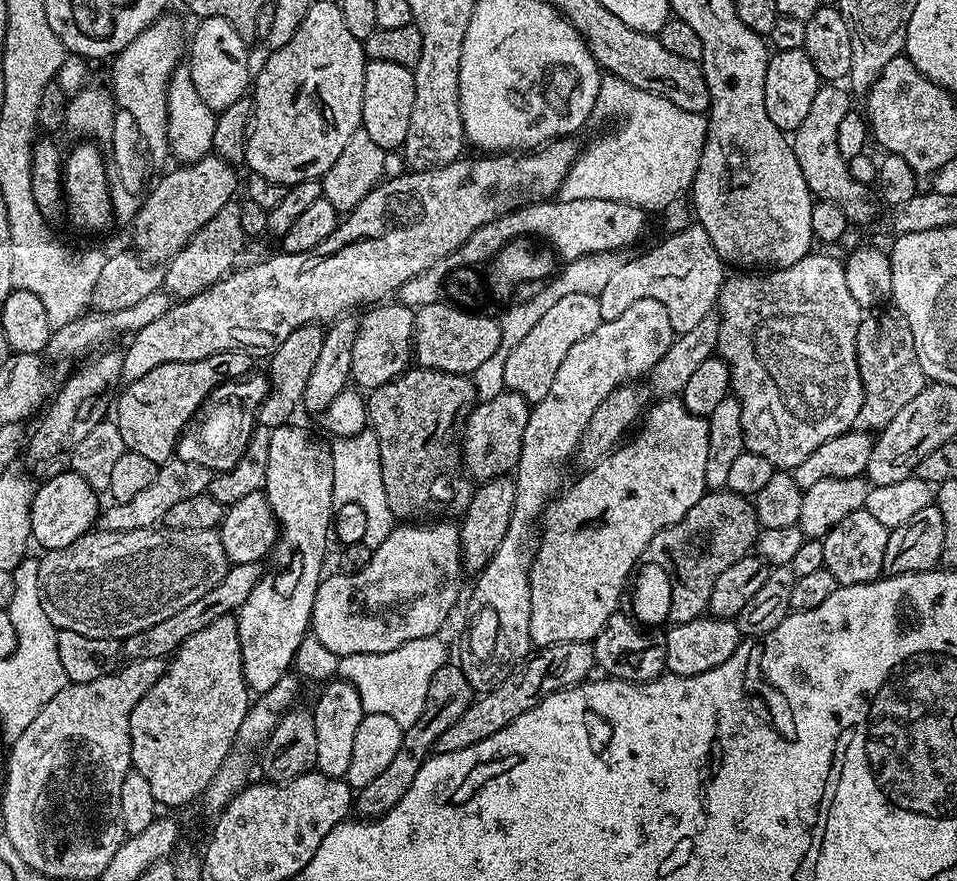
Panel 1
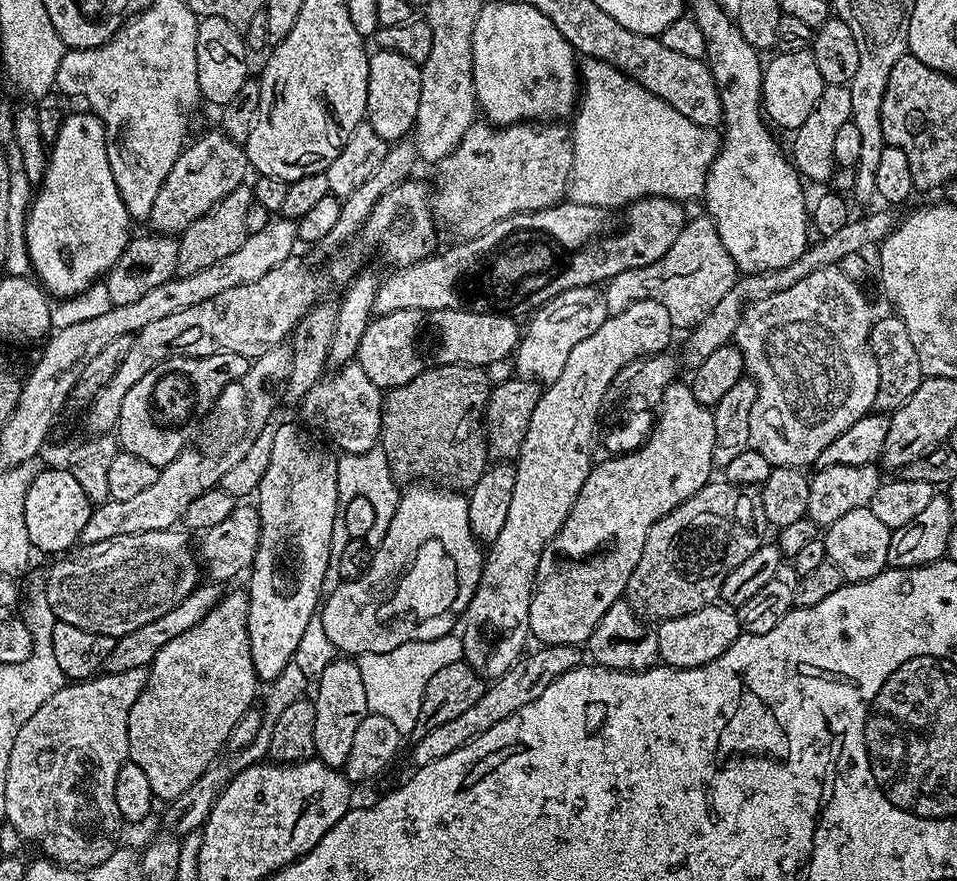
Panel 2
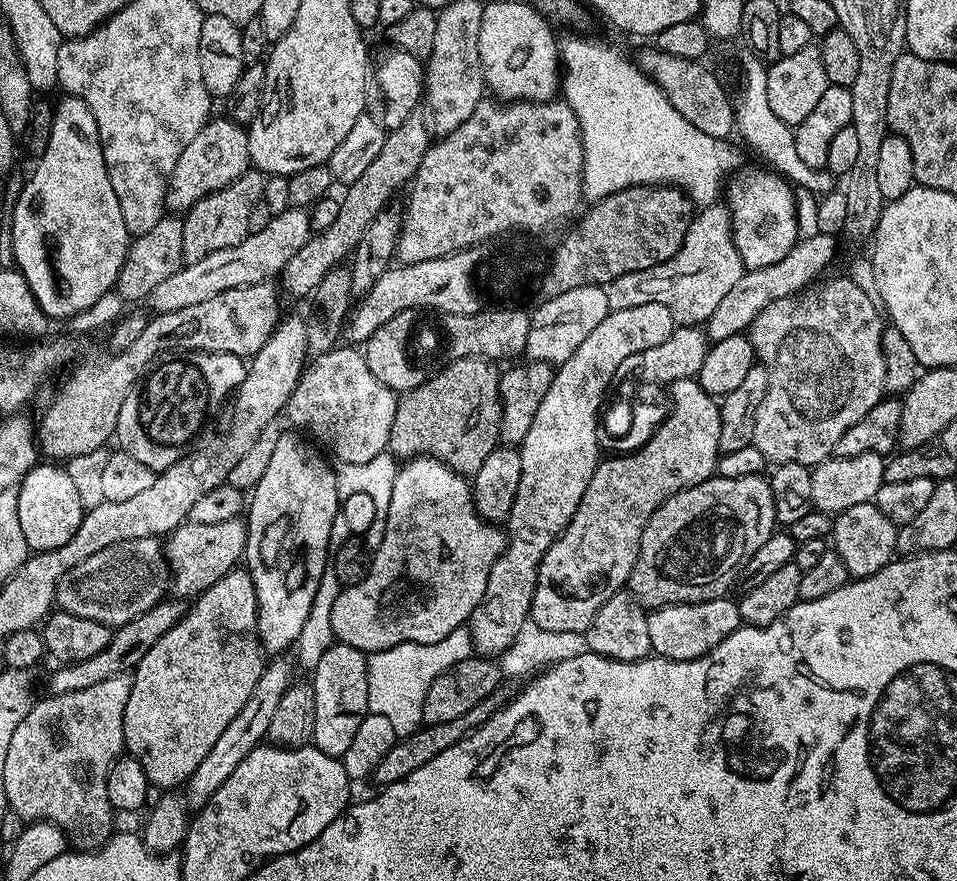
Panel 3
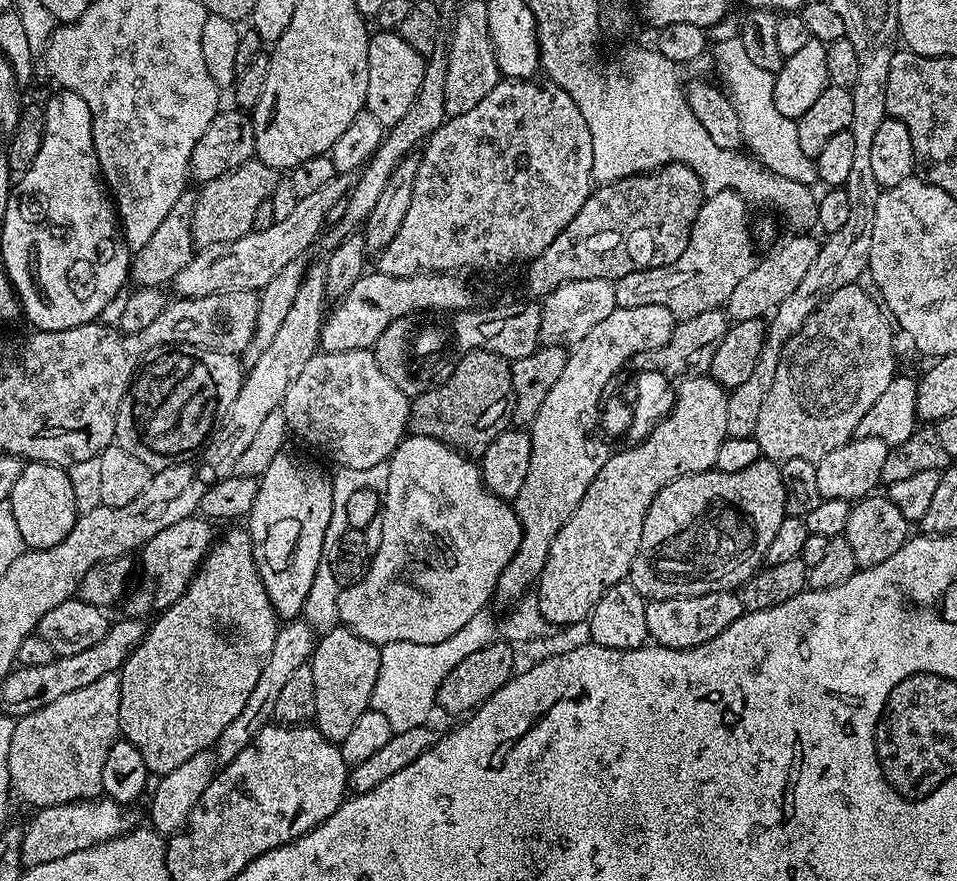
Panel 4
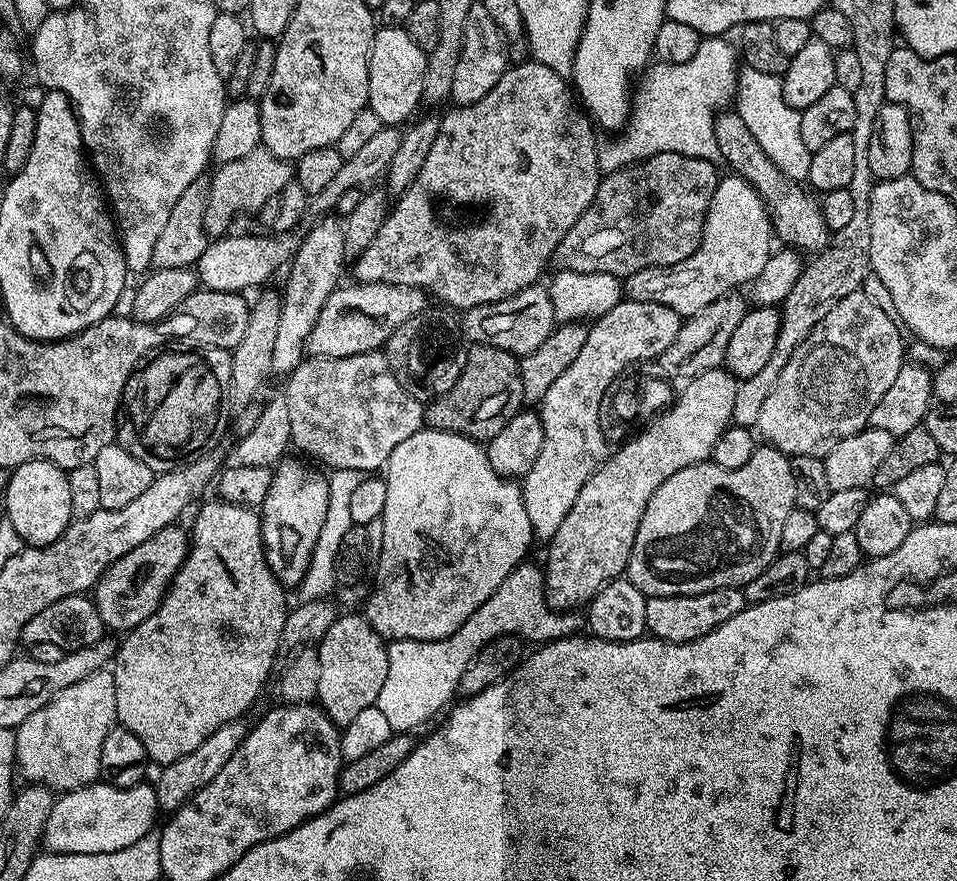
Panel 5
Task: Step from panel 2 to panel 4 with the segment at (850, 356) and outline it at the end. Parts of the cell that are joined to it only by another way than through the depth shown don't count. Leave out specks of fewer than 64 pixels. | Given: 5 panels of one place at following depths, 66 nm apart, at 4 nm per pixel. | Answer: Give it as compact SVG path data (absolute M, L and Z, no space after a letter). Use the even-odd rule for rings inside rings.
M855 283L850 286L842 286L842 290L834 290L834 294L830 294L830 298L826 298L822 302L820 309L804 323L800 334L791 336L786 342L778 362L778 374L774 374L774 386L770 386L770 394L766 394L766 402L762 402L762 410L758 410L755 437L761 453L767 459L783 462L790 458L806 458L815 462L821 460L826 454L830 454L830 450L838 450L838 446L848 443L855 437L858 422L862 422L862 418L866 418L866 410L870 410L870 406L874 406L874 402L878 402L878 398L882 398L886 386L890 386L890 382L898 375L896 348L892 345L891 327L893 328L893 325L890 323L885 309L872 302Z

